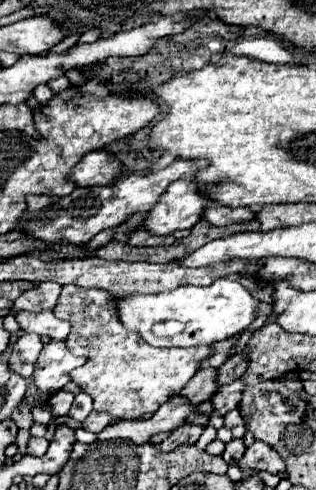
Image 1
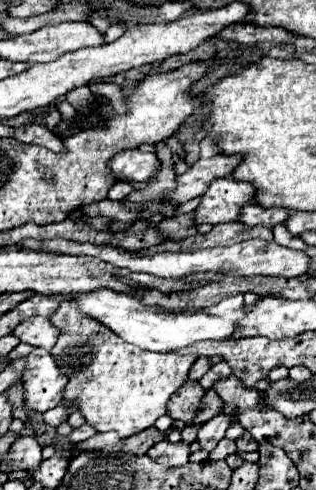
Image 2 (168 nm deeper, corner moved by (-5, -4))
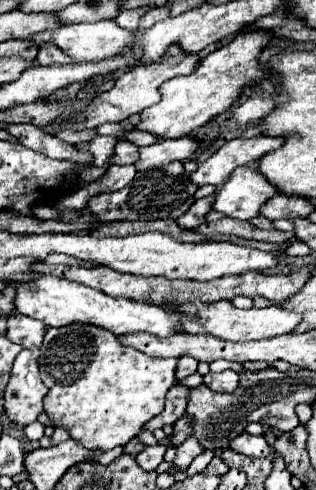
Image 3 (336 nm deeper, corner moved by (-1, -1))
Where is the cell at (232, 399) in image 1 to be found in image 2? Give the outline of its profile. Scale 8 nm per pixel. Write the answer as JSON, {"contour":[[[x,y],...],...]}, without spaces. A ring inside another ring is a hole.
{"contour":[[[219,413],[215,415],[211,421],[207,421],[201,429],[199,429],[199,443],[201,443],[201,449],[205,451],[213,451],[215,445],[219,443],[219,439],[225,437],[225,431],[227,427],[231,425],[231,417],[227,413]]]}

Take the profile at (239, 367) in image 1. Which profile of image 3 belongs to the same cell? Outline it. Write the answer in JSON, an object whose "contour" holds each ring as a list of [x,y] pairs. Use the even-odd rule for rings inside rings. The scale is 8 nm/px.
{"contour":[[[181,418],[177,420],[177,424],[173,424],[173,436],[171,436],[171,442],[169,446],[179,446],[181,442],[185,442],[193,432],[193,426],[187,418]]]}

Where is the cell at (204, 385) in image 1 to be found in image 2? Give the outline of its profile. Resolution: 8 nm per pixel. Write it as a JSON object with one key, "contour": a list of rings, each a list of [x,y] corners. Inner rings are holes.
{"contour":[[[189,381],[189,383],[185,383],[185,387],[179,387],[173,393],[167,413],[173,419],[181,419],[185,423],[191,423],[197,417],[203,395],[205,395],[205,389],[199,385],[199,381]]]}

